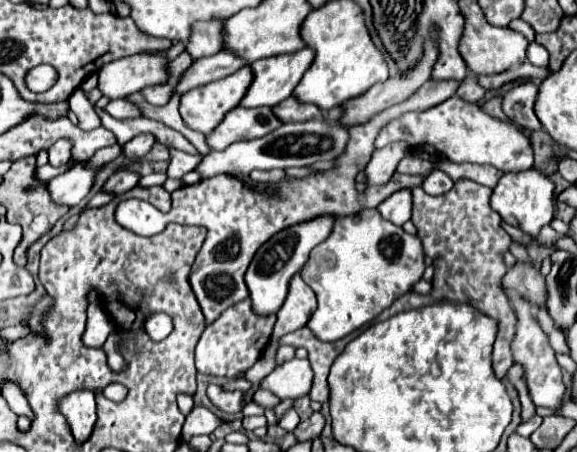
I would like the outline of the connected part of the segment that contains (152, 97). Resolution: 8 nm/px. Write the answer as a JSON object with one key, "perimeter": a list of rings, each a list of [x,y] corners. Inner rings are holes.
{"perimeter":[[[160,83],[160,85],[154,85],[154,87],[144,87],[140,93],[152,105],[166,105],[172,97],[172,85]]]}

